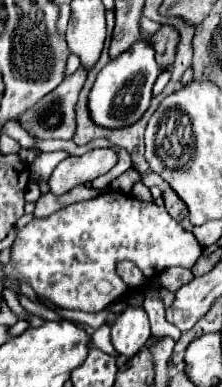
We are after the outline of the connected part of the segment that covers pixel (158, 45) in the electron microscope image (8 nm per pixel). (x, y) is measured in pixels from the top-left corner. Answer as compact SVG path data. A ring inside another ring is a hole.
M161 26L161 30L153 36L149 36L151 44L155 44L155 52L157 52L157 60L161 64L161 68L169 68L175 60L175 52L177 52L177 44L179 44L179 32L173 26Z

